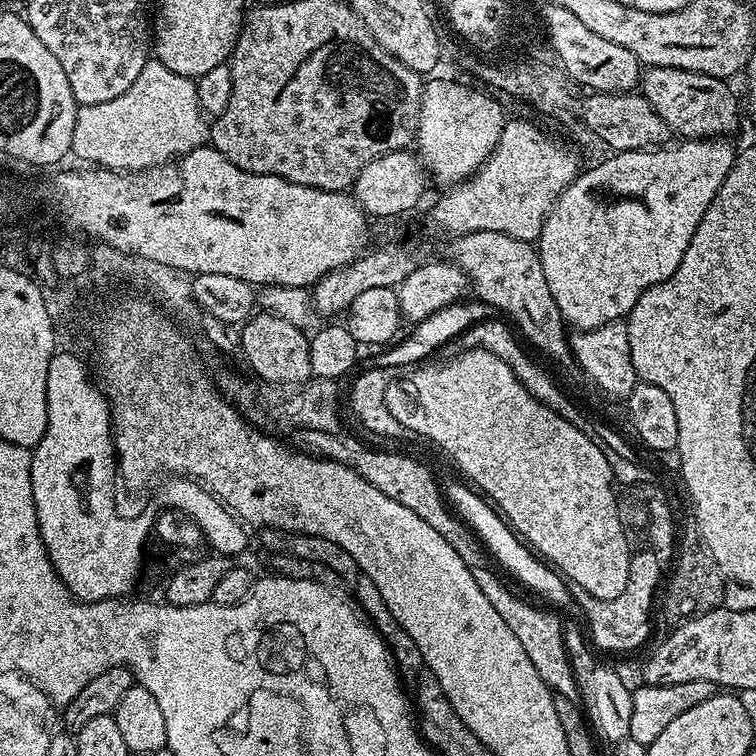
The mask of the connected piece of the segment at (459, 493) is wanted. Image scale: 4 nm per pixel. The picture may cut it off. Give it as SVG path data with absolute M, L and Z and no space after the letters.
M465 481L445 483L443 496L451 511L458 516L471 530L476 533L486 547L486 551L496 561L514 576L522 585L546 597L550 604L572 607L574 598L568 590L567 581L556 572L551 565L542 561L531 549L515 534L499 511L479 492Z

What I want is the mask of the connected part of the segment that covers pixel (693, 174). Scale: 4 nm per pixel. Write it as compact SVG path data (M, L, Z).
M728 138L681 139L676 142L680 144L676 145L673 143L671 146L657 146L651 150L638 152L617 152L609 155L609 160L604 160L601 164L594 165L593 168L585 167L577 176L576 181L558 197L556 205L552 207L552 212L546 218L540 231L538 251L542 262L542 274L546 274L546 286L550 286L550 294L554 294L554 302L558 302L558 310L571 327L573 324L573 329L587 330L606 326L615 320L624 320L646 290L650 290L656 284L666 282L666 278L670 278L674 270L678 270L682 262L682 254L686 246L690 246L690 238L694 238L694 230L698 230L698 222L702 222L702 214L706 214L722 182L726 182L730 170L736 165L738 152L737 149L732 149L732 142Z

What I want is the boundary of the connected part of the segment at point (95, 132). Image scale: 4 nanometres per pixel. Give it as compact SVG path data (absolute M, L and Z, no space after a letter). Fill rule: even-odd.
M152 58L126 94L98 106L77 107L71 155L112 172L144 172L205 147L210 124L198 102L196 80L187 76L180 80L182 76Z

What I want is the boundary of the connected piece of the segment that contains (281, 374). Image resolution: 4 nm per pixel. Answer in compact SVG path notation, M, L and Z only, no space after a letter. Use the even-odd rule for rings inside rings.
M256 314L239 331L244 356L261 381L269 380L268 384L272 386L299 386L313 379L312 359L308 349L309 337L305 329L286 322L286 318Z

